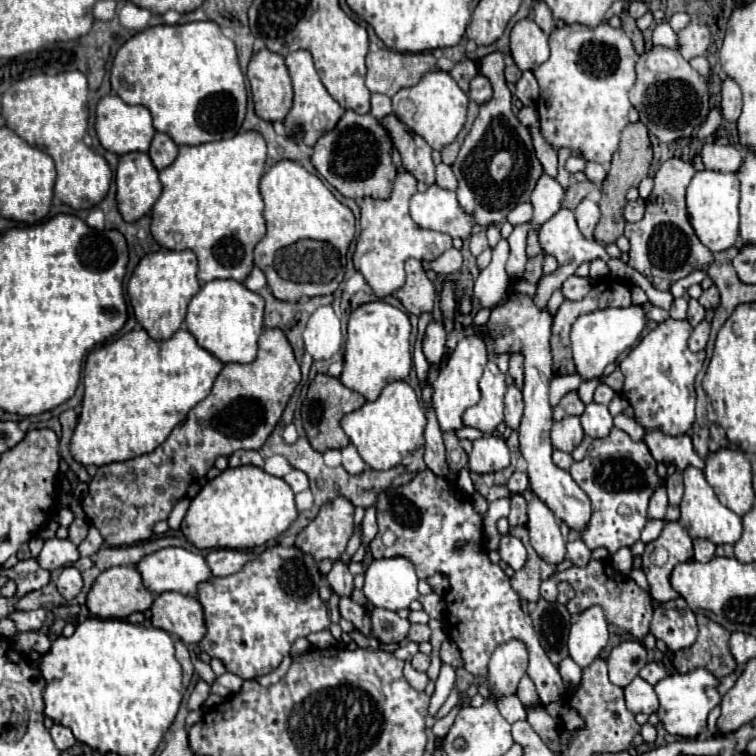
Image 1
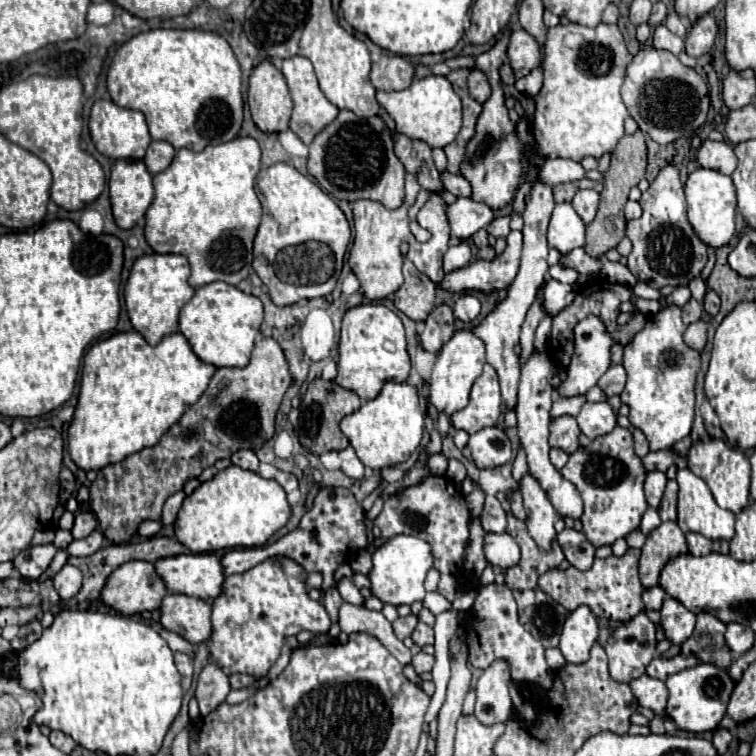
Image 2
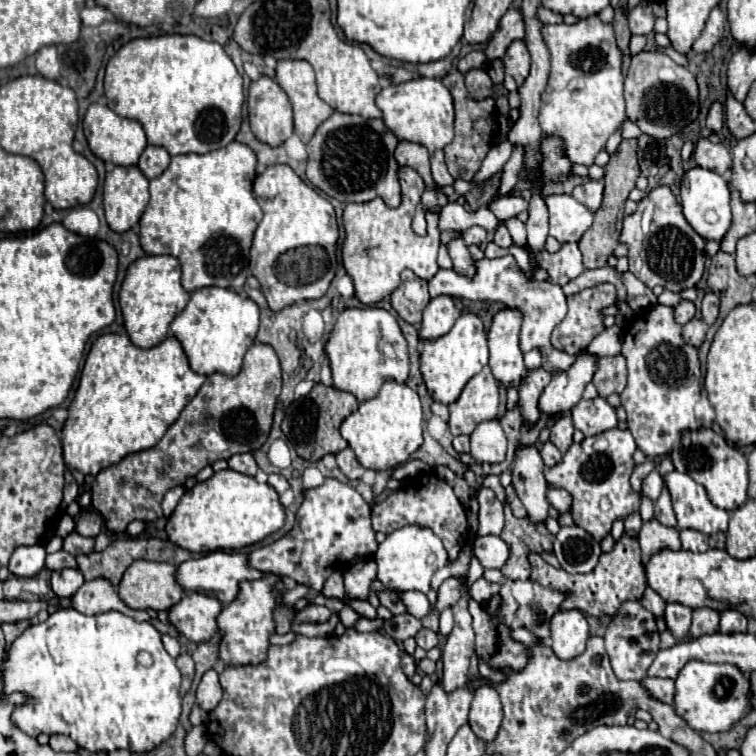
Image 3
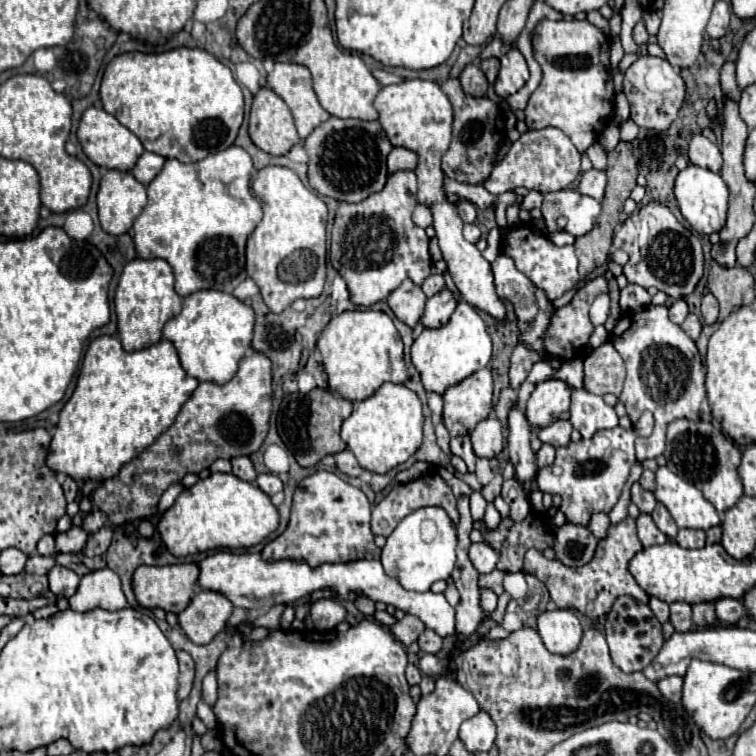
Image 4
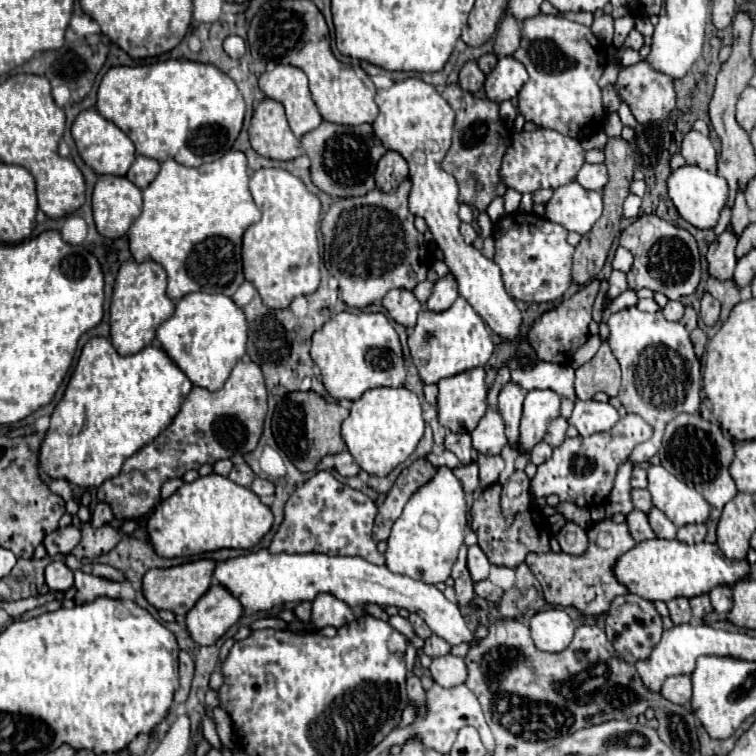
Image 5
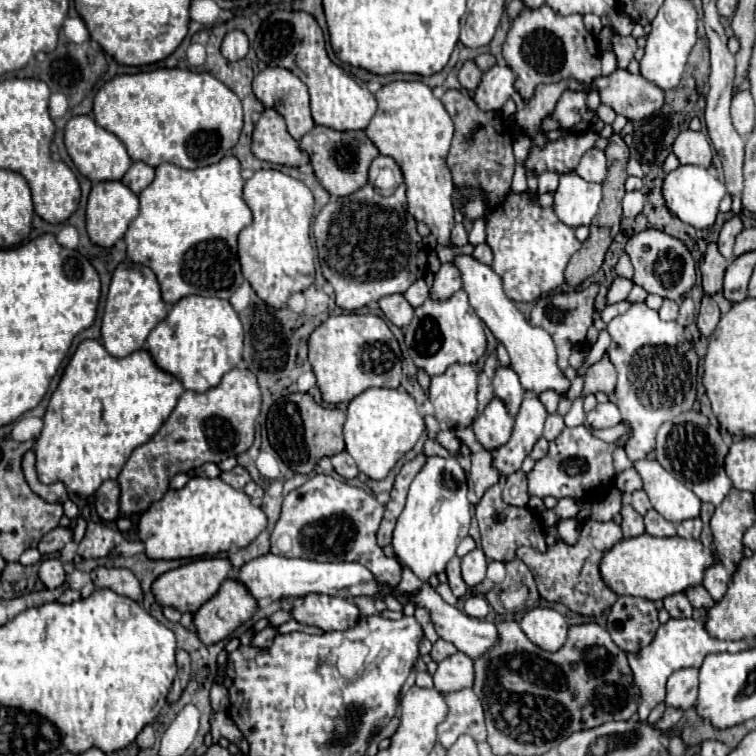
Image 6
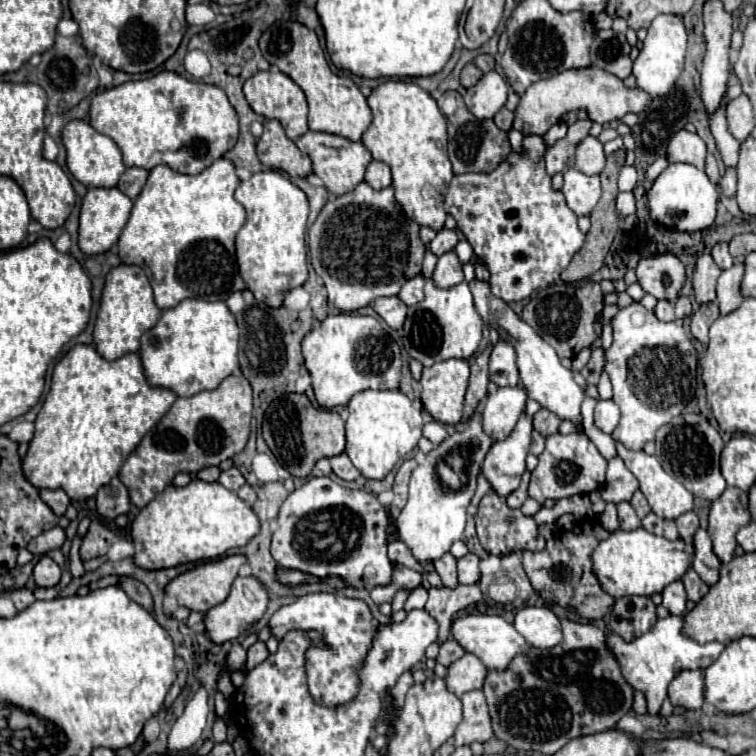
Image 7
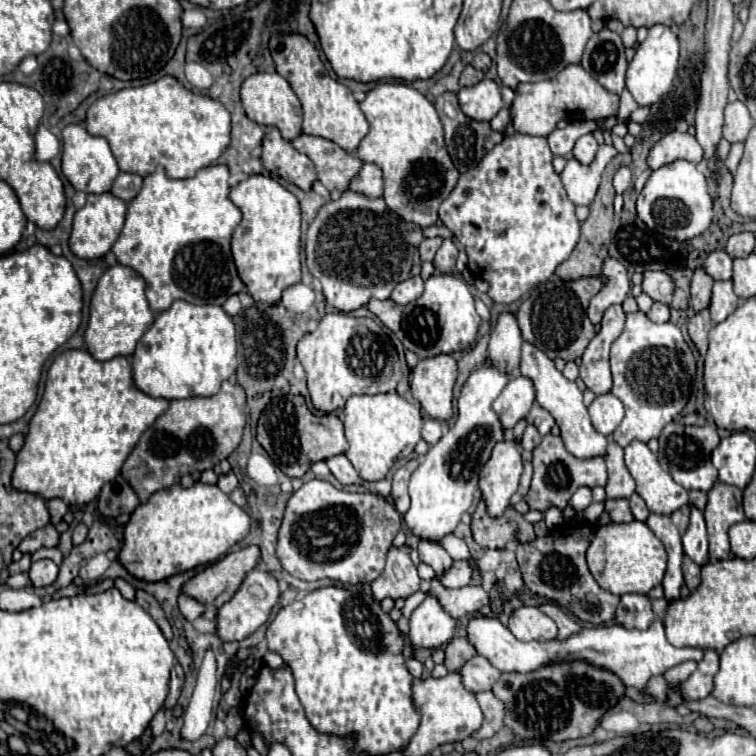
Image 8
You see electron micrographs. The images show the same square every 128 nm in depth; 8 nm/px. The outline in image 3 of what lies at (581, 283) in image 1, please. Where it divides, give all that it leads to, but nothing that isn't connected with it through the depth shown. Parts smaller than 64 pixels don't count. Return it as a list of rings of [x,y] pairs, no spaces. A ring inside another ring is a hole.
[[[502,256],[502,258],[482,258],[476,260],[476,274],[472,278],[458,274],[456,270],[440,270],[430,282],[430,296],[452,296],[452,298],[466,298],[466,300],[496,300],[504,306],[518,306],[524,312],[524,324],[520,332],[520,350],[526,354],[532,348],[542,350],[542,368],[550,374],[560,374],[568,370],[574,362],[574,356],[568,356],[566,352],[554,350],[550,346],[550,332],[552,328],[566,316],[566,296],[562,286],[552,282],[536,282],[528,280],[526,274],[518,268],[514,256]]]

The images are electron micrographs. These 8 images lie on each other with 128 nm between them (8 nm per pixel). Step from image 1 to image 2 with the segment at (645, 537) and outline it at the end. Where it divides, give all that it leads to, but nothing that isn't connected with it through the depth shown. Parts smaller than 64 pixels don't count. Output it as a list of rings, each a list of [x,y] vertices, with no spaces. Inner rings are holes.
[[[648,508],[646,510],[646,514],[642,516],[642,524],[640,524],[640,532],[644,534],[644,536],[648,536],[654,528],[658,528],[662,524],[662,520],[660,520],[660,516],[658,516],[658,512],[654,510],[654,508]]]

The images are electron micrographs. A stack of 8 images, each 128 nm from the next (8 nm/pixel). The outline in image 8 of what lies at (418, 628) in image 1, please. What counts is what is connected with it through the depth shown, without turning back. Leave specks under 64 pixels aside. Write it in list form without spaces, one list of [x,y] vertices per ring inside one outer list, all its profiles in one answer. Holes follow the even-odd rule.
[[[452,638],[446,646],[444,666],[450,672],[458,672],[464,666],[464,662],[468,662],[474,654],[476,654],[476,650],[474,650],[474,646],[470,646],[468,638]]]

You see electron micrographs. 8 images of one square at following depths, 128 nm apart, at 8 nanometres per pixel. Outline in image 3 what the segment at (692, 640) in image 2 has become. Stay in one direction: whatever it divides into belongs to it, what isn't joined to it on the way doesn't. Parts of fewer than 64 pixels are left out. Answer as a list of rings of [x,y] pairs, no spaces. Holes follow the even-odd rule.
[[[698,608],[694,610],[692,616],[692,628],[690,628],[690,638],[700,638],[702,634],[714,634],[718,632],[718,622],[720,614],[712,608]]]

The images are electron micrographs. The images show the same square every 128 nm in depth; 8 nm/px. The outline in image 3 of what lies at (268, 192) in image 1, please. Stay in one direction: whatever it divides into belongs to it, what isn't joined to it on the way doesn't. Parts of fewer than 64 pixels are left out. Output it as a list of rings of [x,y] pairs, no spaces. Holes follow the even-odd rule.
[[[268,166],[254,180],[254,194],[264,212],[250,250],[250,270],[258,278],[272,310],[282,310],[300,300],[322,298],[336,272],[336,242],[340,236],[334,206],[308,186],[290,166]]]

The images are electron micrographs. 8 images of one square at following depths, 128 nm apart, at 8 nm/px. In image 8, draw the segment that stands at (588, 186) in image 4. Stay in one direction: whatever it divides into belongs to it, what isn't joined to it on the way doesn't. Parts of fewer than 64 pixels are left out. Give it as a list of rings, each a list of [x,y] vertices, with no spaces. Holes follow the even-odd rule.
[[[586,134],[586,136],[578,138],[572,154],[580,164],[590,164],[596,158],[596,150],[598,150],[598,142],[594,140],[592,134]]]

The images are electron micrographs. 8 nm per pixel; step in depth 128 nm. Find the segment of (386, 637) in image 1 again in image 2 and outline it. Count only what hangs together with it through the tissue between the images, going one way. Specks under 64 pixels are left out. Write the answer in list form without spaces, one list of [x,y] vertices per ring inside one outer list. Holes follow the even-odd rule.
[[[410,614],[410,616],[406,616],[406,618],[398,618],[398,620],[394,620],[394,622],[392,622],[392,628],[394,628],[396,638],[404,640],[406,636],[410,636],[410,634],[414,632],[416,624],[418,624],[418,618],[416,618],[414,614]]]

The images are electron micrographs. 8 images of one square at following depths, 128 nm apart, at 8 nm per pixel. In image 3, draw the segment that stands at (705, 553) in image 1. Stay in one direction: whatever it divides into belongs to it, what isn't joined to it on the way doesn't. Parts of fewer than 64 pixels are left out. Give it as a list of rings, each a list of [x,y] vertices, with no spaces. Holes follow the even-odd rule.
[[[680,530],[682,548],[690,552],[706,552],[708,550],[708,536],[696,530]]]

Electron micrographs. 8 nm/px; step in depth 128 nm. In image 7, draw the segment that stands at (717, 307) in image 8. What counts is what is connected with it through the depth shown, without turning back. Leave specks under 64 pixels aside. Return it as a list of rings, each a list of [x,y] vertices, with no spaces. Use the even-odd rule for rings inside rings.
[[[734,262],[732,268],[722,270],[720,278],[718,278],[718,306],[720,306],[720,314],[730,314],[732,310],[736,310],[744,296],[740,292],[740,282],[744,276],[744,262]]]

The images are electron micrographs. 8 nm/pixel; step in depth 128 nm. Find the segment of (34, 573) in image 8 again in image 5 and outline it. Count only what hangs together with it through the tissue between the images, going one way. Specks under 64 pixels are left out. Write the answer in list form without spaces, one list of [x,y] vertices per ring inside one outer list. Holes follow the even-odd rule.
[[[62,560],[50,562],[46,568],[46,584],[52,592],[66,592],[74,584],[74,574]]]

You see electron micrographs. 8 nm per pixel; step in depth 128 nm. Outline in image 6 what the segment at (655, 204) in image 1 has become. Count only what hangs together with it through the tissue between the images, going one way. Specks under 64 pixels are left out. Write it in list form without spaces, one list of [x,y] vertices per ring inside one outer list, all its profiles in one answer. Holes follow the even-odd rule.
[[[646,228],[628,238],[626,254],[632,258],[634,276],[632,282],[642,286],[650,294],[658,294],[668,300],[680,300],[696,282],[696,262],[686,244],[662,230]]]

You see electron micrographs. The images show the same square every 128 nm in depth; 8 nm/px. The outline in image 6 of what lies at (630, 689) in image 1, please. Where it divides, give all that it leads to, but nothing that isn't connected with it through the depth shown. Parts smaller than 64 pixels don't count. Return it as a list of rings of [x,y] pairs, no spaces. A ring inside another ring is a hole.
[[[696,668],[676,670],[668,678],[666,700],[664,700],[666,706],[688,710],[696,704],[696,696],[698,696],[698,670]]]

